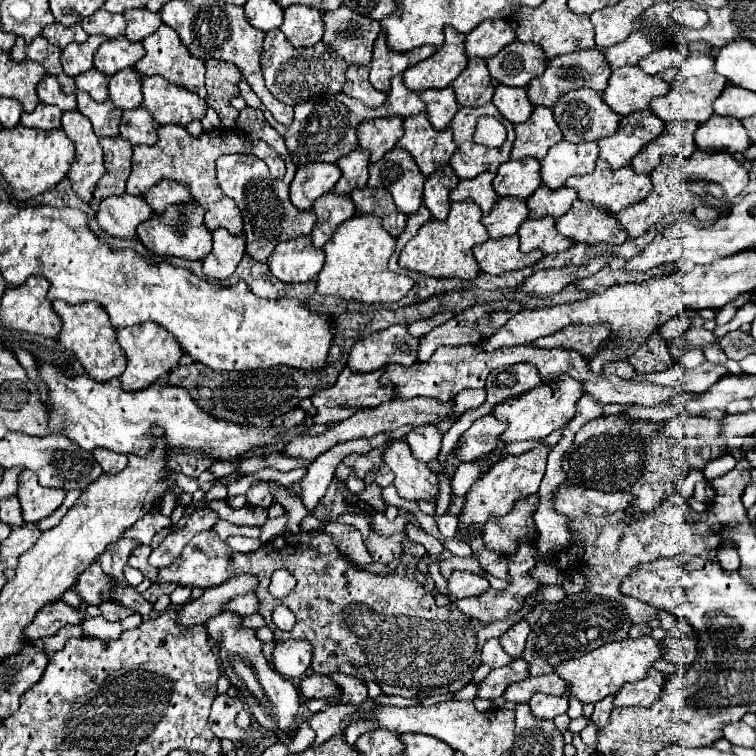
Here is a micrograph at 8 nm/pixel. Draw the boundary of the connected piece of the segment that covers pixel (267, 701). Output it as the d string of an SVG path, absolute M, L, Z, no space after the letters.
M220 612L218 616L212 616L206 620L206 632L212 640L222 640L222 646L218 650L220 664L224 664L224 674L232 682L234 688L238 688L242 700L248 706L248 712L254 716L258 726L270 734L276 736L276 732L282 732L284 736L294 736L294 720L300 706L298 690L294 684L286 678L282 678L278 672L274 672L266 658L262 656L262 642L254 636L254 630L246 630L238 626L240 616L232 612Z

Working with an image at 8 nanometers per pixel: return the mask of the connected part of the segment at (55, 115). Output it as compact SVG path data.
M38 104L34 108L34 112L24 112L20 122L24 126L30 126L30 128L42 128L42 130L54 130L54 128L60 128L60 108L54 108L54 106L48 106L48 104Z

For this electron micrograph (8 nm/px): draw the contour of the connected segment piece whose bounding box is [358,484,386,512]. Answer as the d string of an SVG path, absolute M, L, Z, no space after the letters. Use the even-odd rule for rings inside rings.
M368 484L366 490L364 490L362 494L358 494L358 496L360 496L360 500L372 504L378 512L384 512L384 510L386 510L386 504L384 504L384 500L382 500L381 491L382 488L380 486L376 486L376 484Z

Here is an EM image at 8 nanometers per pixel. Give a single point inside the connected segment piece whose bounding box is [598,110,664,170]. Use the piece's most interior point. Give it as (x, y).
(637, 129)

